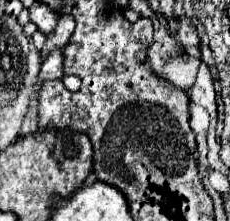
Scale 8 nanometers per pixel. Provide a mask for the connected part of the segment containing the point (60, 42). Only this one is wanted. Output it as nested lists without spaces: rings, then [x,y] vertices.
[[[59,16],[59,24],[57,24],[57,28],[51,32],[51,34],[47,34],[47,42],[45,42],[45,46],[41,48],[41,62],[45,62],[45,58],[53,52],[53,50],[59,50],[59,48],[63,48],[67,42],[69,42],[69,38],[71,38],[71,34],[73,34],[73,30],[75,30],[75,20],[73,20],[73,16]]]

